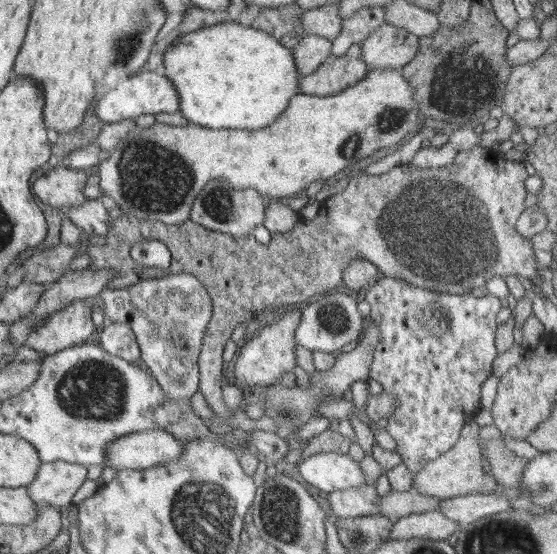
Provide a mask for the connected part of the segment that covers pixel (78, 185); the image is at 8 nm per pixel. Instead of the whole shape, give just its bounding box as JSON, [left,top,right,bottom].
[34,164,89,209]

